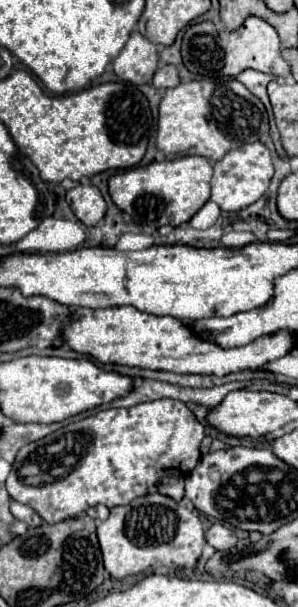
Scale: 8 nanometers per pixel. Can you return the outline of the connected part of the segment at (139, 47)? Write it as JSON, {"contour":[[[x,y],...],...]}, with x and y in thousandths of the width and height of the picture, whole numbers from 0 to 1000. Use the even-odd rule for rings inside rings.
{"contour":[[[453,51],[379,100],[379,114],[399,130],[473,140],[507,133],[513,120],[527,117],[527,100],[527,74]]]}

